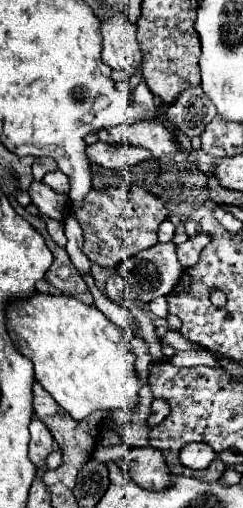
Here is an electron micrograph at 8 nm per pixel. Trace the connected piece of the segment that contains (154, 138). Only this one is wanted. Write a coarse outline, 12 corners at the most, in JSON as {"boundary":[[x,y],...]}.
{"boundary":[[161,121],[101,129],[105,143],[147,147],[153,157],[179,151]]}

